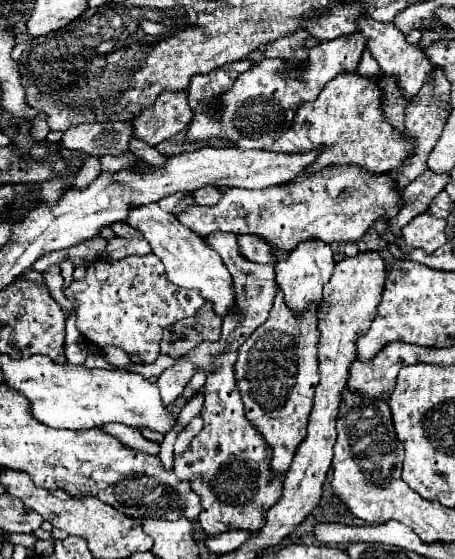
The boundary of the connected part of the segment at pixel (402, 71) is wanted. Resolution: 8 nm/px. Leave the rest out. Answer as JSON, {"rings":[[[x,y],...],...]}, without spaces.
{"rings":[[[360,16],[360,32],[364,32],[364,36],[368,36],[368,50],[372,52],[372,56],[376,58],[376,62],[380,64],[380,70],[384,76],[396,76],[398,78],[398,86],[404,94],[406,100],[412,100],[420,88],[424,84],[428,84],[428,76],[432,76],[434,66],[426,60],[424,52],[418,46],[412,46],[406,42],[404,36],[400,36],[400,32],[396,32],[396,28],[392,28],[392,24],[380,24],[376,20],[372,20],[370,16]]]}

